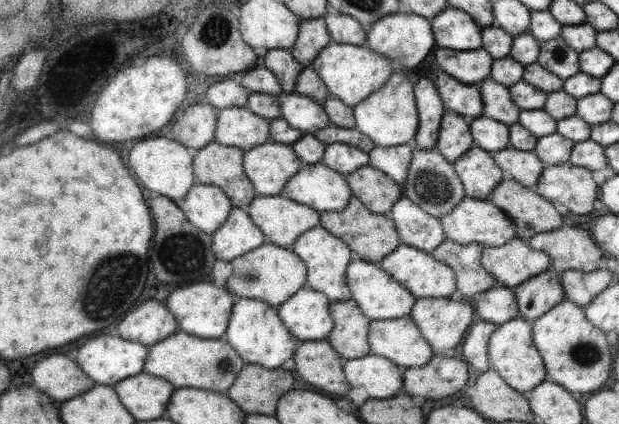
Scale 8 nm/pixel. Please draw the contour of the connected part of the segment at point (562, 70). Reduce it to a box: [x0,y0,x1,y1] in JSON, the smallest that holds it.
[536,36,579,80]

